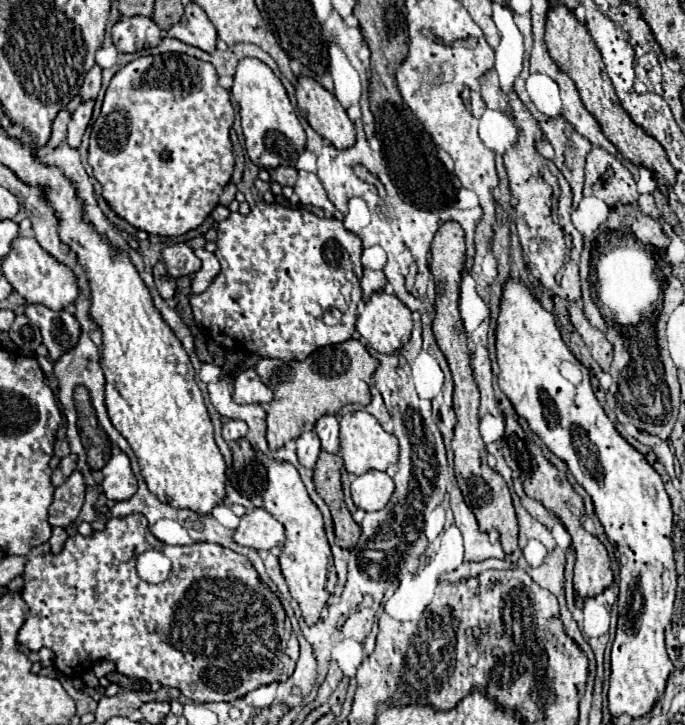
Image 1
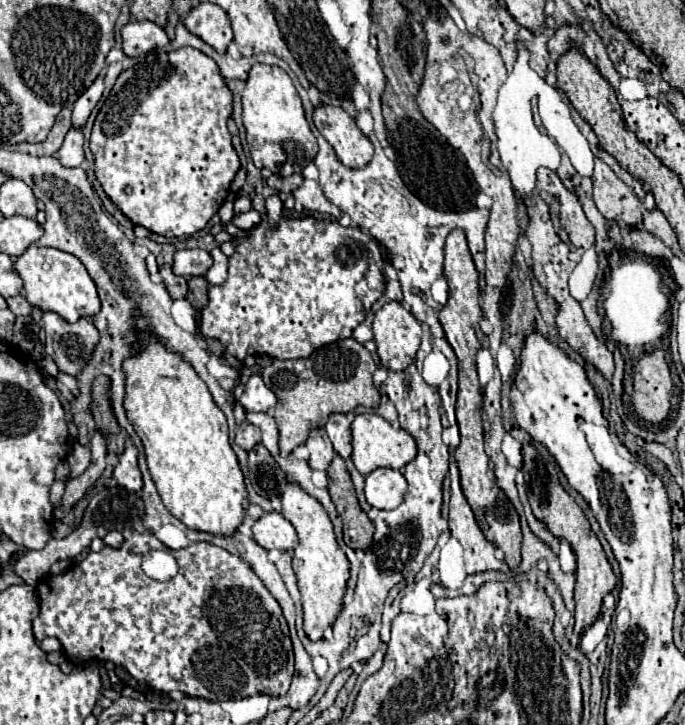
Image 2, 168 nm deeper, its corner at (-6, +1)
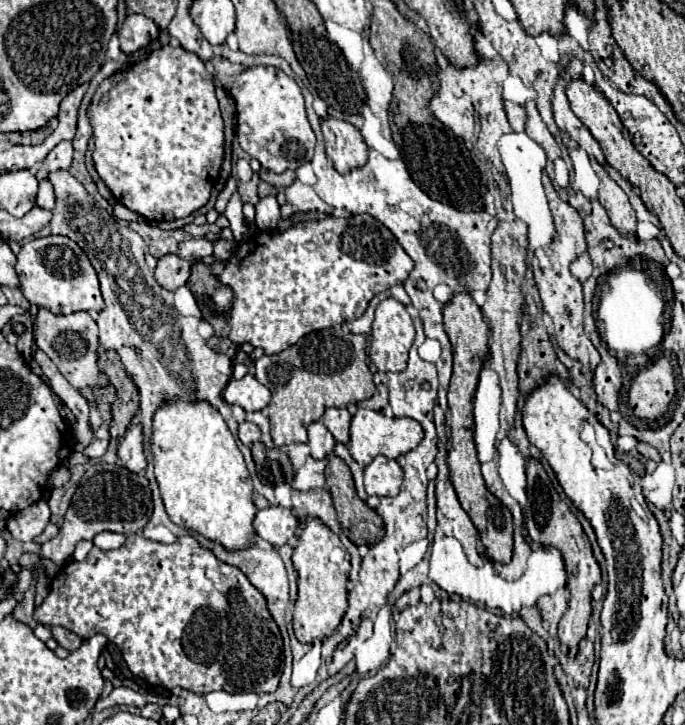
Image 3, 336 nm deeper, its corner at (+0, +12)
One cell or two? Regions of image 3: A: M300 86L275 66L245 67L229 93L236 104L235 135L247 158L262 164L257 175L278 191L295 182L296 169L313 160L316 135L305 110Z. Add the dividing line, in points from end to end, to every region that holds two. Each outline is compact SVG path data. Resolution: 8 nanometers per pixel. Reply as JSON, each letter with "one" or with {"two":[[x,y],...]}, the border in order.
{"A":{"two":[[262,167],[277,173],[281,173],[286,169],[294,171]]}}

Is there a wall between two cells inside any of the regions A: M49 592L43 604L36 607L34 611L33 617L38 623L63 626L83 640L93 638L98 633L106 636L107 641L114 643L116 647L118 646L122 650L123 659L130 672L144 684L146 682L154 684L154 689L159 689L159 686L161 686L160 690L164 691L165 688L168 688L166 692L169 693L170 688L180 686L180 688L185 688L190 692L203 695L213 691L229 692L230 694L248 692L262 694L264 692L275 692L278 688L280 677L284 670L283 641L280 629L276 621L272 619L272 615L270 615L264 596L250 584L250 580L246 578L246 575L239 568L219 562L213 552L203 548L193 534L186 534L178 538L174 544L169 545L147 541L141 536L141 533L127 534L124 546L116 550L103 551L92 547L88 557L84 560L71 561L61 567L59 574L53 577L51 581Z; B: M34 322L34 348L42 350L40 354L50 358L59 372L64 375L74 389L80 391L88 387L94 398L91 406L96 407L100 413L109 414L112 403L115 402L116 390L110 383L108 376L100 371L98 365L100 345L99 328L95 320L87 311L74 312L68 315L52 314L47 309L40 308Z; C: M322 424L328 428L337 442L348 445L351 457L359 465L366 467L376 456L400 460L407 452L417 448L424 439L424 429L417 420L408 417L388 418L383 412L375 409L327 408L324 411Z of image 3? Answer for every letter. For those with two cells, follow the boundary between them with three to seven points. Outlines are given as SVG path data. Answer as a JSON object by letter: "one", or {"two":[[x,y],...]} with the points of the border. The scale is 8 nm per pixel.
{"A":"one","B":"one","C":{"two":[[353,412],[350,420],[348,445]]}}

